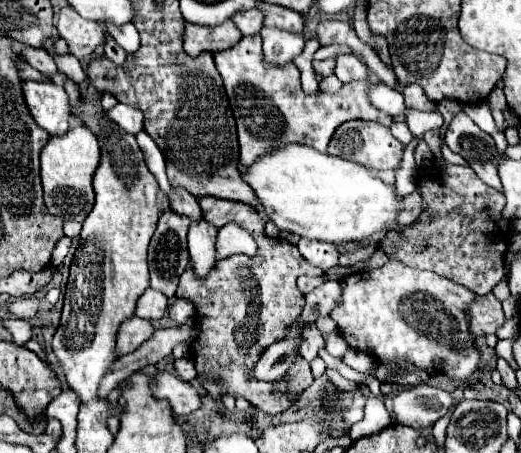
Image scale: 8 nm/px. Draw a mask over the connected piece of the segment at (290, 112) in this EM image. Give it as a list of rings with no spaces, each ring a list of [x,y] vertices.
[[[261,35],[243,37],[233,49],[219,53],[219,73],[225,85],[225,93],[233,109],[239,109],[239,149],[241,163],[245,167],[253,165],[265,153],[283,149],[289,143],[309,145],[317,151],[327,151],[327,145],[335,129],[349,121],[363,117],[367,121],[377,121],[381,125],[391,125],[391,117],[367,101],[367,85],[363,81],[345,83],[335,95],[313,93],[305,95],[299,83],[299,69],[293,63],[283,67],[265,65],[261,61]]]

